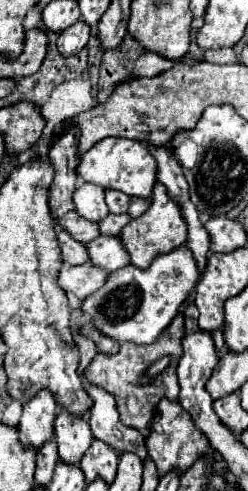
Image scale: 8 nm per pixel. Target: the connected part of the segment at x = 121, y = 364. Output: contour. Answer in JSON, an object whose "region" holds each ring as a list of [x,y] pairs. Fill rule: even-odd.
{"region":[[[178,314],[174,320],[172,320],[172,326],[168,326],[166,333],[163,333],[154,343],[148,344],[148,346],[138,346],[138,344],[132,344],[132,342],[116,342],[112,338],[108,338],[106,334],[102,334],[94,322],[88,322],[86,326],[82,326],[82,334],[88,334],[88,338],[92,338],[98,346],[98,350],[102,354],[96,354],[94,360],[90,362],[90,366],[86,368],[86,378],[96,384],[96,386],[102,386],[104,390],[108,390],[110,394],[114,394],[116,398],[116,406],[118,406],[118,412],[120,412],[120,420],[126,424],[126,426],[132,426],[136,428],[144,438],[150,434],[150,424],[152,424],[152,418],[154,418],[154,412],[156,412],[156,406],[158,402],[162,400],[162,396],[170,398],[170,400],[178,400],[178,392],[180,392],[180,384],[178,384],[178,378],[176,378],[176,366],[178,366],[178,360],[182,354],[181,341],[184,338],[184,314]],[[164,356],[170,356],[170,364],[158,374],[152,378],[152,382],[148,380],[146,384],[142,384],[140,380],[146,376],[146,370],[158,360]]]}

